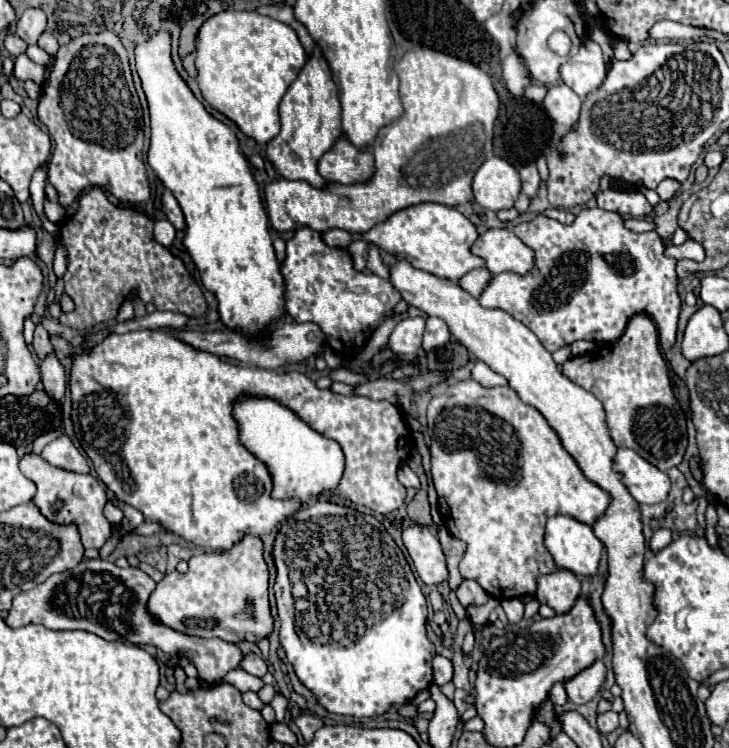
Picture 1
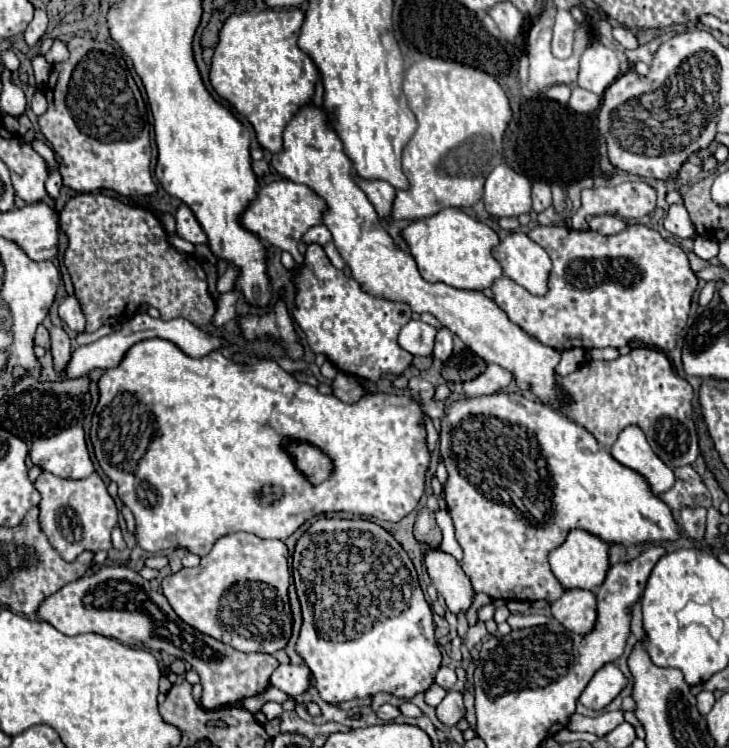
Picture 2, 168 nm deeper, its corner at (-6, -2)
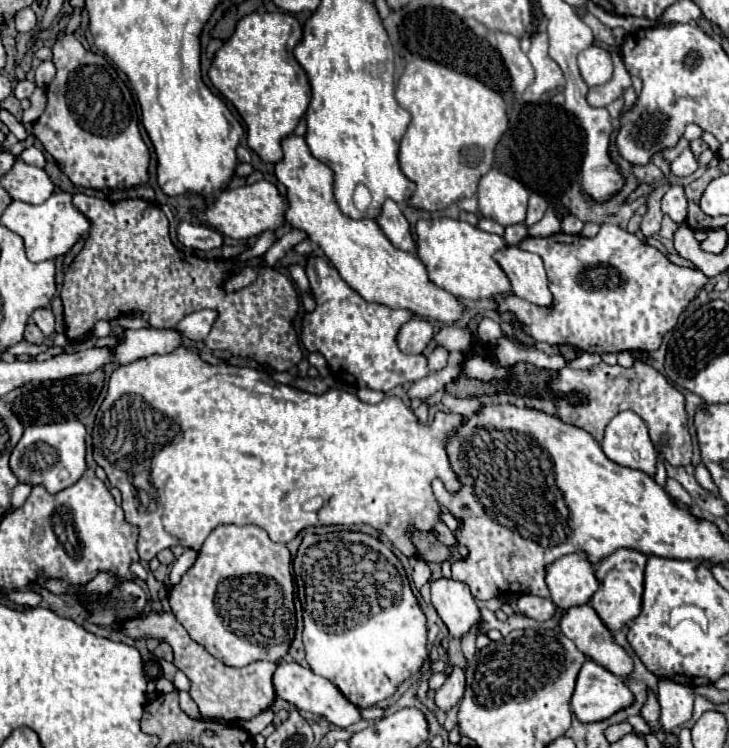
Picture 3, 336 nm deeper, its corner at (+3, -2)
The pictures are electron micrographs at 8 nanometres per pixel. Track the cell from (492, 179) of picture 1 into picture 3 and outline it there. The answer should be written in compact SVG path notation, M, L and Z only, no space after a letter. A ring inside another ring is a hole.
M495 168L483 174L479 180L479 214L499 222L501 226L525 222L527 198L529 192L525 186L521 186L521 182Z

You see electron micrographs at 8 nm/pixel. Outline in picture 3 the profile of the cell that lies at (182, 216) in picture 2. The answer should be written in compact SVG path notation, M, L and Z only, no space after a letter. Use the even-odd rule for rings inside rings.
M185 220L177 224L177 238L187 248L197 248L197 250L213 250L223 244L221 234L213 232L203 224L191 224Z

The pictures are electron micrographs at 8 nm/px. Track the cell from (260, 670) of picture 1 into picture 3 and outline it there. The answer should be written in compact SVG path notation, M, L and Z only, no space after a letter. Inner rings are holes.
M281 662L277 666L277 670L273 674L273 686L275 686L275 692L277 692L279 698L287 700L289 704L293 704L299 710L309 710L309 712L313 712L317 716L323 716L331 724L339 726L339 728L347 728L347 726L363 720L359 708L349 704L347 698L329 680L313 674L309 668L299 666L295 662Z

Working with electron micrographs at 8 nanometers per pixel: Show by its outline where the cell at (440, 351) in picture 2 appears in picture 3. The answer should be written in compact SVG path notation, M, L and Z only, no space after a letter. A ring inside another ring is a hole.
M437 346L437 348L431 352L431 356L427 358L427 360L429 360L429 370L431 370L431 372L441 370L441 368L447 364L447 356L449 356L449 352L447 352L443 346Z

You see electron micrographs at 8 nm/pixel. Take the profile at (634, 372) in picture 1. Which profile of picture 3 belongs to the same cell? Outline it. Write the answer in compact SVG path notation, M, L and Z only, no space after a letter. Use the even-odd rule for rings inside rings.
M635 360L631 368L623 368L619 364L611 366L605 362L587 370L563 368L555 378L551 378L549 388L553 392L553 404L559 418L565 424L587 430L597 442L603 440L603 432L613 416L623 410L631 410L647 422L651 442L665 462L669 462L671 466L691 464L691 436L687 426L685 396L653 366Z

